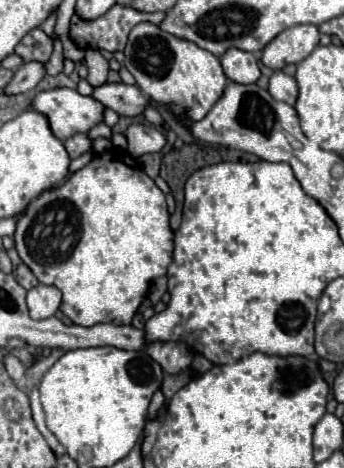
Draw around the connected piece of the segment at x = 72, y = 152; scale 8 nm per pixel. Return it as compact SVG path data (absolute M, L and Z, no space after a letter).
M75 134L69 140L65 140L65 148L71 158L77 158L77 156L89 152L91 146L93 146L93 140L87 134Z

